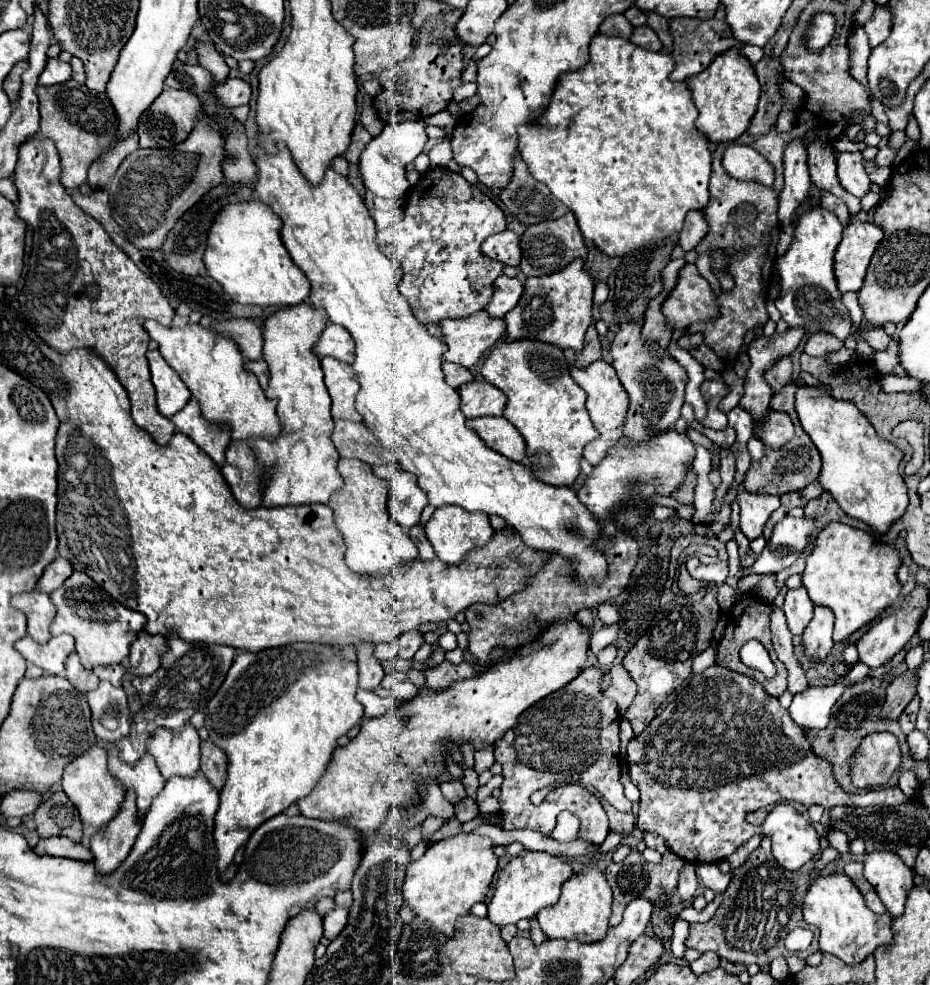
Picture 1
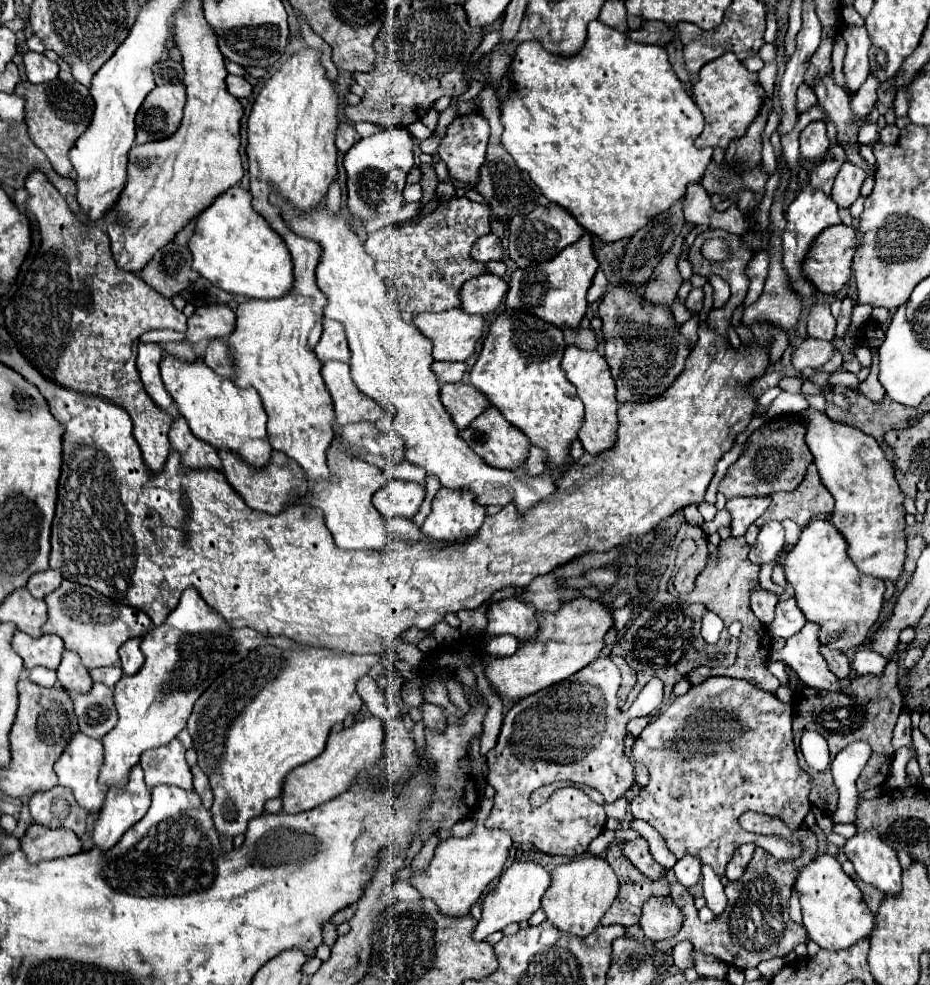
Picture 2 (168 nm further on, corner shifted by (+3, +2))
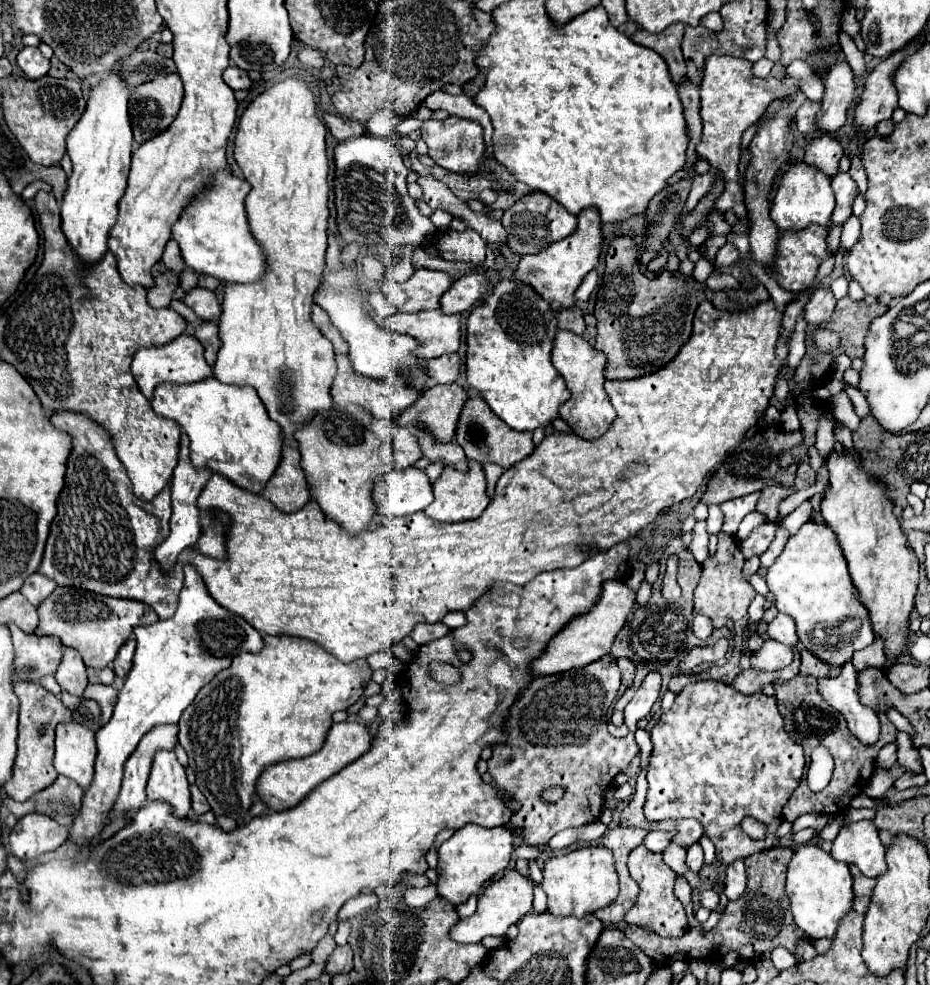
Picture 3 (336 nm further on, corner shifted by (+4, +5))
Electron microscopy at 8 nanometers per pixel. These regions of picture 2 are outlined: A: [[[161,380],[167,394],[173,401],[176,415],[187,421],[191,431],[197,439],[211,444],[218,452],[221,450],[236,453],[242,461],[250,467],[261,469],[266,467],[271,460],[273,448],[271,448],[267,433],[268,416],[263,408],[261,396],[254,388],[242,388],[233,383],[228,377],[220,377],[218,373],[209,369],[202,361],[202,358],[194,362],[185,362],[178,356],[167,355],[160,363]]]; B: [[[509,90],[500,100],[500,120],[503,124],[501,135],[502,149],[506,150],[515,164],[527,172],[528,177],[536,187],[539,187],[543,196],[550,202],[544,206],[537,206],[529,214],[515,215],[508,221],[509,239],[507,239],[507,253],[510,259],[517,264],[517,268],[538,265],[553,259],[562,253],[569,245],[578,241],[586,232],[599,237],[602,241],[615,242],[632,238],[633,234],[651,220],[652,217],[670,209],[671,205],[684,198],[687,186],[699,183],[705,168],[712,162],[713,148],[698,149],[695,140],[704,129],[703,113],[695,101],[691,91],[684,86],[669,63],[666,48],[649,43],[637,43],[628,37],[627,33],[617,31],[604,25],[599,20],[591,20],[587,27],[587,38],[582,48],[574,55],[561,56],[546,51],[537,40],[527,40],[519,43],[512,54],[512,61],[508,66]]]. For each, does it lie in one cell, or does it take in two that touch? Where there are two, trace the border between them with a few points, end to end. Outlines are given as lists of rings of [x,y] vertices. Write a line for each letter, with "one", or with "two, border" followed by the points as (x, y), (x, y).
A: one
B: two, border (550, 202), (555, 202), (562, 206), (586, 231)

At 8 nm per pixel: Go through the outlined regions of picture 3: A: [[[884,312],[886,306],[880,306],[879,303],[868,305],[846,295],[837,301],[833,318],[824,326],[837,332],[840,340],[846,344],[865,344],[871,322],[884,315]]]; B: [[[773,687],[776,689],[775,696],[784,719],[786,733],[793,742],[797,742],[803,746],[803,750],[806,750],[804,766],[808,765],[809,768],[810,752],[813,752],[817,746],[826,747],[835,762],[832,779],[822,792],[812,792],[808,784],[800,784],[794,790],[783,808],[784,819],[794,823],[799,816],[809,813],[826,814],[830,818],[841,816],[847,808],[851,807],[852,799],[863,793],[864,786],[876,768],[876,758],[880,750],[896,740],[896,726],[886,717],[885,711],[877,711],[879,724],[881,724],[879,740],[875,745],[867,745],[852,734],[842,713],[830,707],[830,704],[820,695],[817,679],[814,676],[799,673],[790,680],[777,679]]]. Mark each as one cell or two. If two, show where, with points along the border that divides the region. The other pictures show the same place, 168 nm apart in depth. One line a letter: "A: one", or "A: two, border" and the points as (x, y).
A: one
B: one

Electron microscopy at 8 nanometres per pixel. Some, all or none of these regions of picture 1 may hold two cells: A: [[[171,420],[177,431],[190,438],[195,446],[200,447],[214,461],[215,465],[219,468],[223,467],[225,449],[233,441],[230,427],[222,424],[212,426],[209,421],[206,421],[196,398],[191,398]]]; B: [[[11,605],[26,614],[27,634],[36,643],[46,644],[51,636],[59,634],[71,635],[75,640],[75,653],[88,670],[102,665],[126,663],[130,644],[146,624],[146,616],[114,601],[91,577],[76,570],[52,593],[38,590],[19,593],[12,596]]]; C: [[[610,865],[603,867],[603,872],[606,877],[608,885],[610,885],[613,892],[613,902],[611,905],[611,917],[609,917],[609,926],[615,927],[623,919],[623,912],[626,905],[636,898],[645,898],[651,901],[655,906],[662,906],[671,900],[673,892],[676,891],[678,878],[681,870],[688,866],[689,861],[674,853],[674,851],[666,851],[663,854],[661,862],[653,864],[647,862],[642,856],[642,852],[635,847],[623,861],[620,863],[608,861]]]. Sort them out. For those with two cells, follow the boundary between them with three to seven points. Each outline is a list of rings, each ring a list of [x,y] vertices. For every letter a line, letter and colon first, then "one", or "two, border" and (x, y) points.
A: one
B: two, border (49, 594), (48, 596), (56, 610), (49, 627), (51, 635)
C: one

